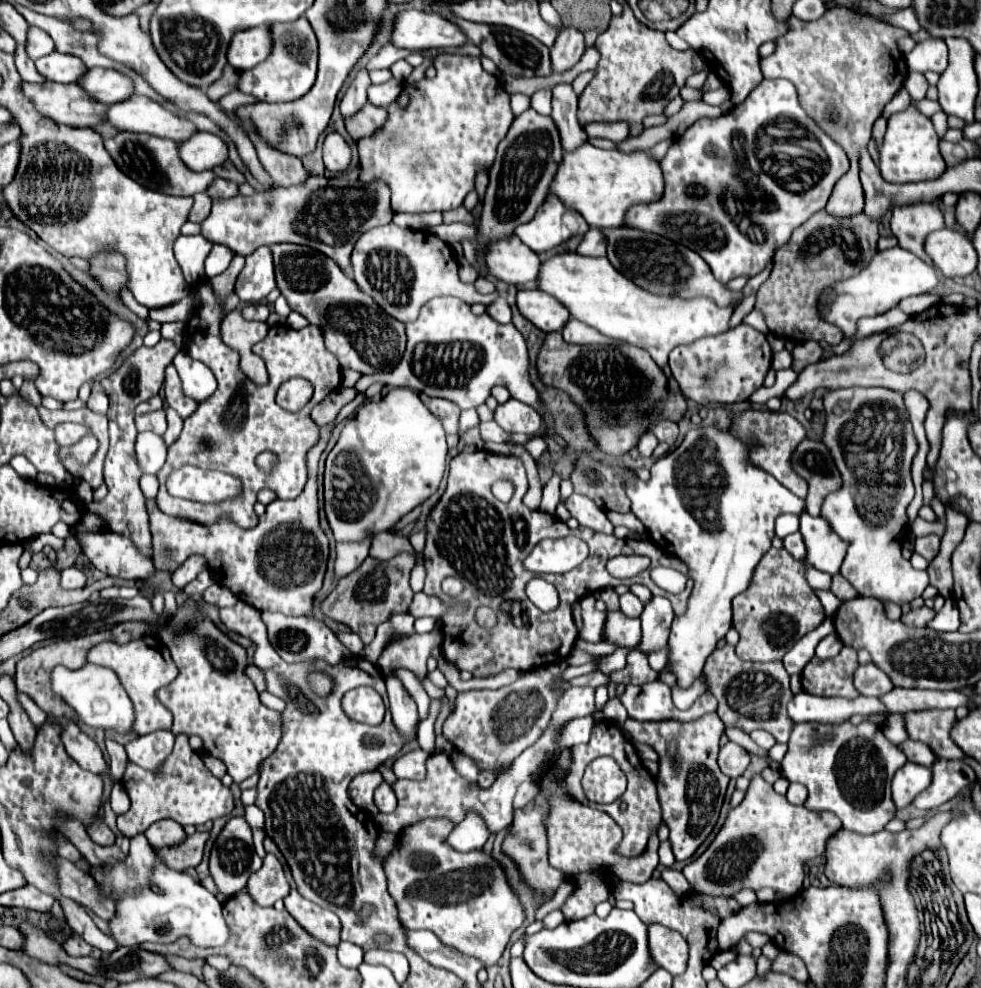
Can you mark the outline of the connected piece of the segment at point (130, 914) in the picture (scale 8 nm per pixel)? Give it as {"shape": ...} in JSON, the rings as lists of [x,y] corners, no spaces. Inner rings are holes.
{"shape":[[[157,860],[153,882],[159,886],[159,894],[143,888],[141,894],[127,894],[121,904],[117,904],[117,912],[109,922],[113,930],[113,938],[117,944],[129,944],[129,936],[135,936],[139,942],[157,942],[171,944],[179,938],[187,936],[195,946],[223,946],[227,942],[227,924],[223,922],[221,902],[199,882],[195,882],[187,872],[167,870],[163,862]]]}

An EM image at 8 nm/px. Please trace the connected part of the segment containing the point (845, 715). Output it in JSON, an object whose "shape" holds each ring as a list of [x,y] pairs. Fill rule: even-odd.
{"shape":[[[799,692],[791,700],[791,706],[789,706],[791,720],[795,720],[795,722],[819,722],[819,724],[843,724],[853,714],[875,714],[875,712],[885,712],[885,706],[877,698],[867,698],[867,696],[859,696],[855,700],[849,700],[849,698],[821,698],[821,696]]]}

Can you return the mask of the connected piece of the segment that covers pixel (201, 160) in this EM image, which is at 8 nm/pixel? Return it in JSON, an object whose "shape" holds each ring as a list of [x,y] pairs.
{"shape":[[[195,132],[189,140],[179,144],[179,156],[195,172],[211,170],[227,160],[227,146],[217,134]]]}

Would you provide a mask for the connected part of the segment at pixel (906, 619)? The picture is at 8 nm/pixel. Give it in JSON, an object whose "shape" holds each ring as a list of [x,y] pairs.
{"shape":[[[923,606],[923,608],[919,608],[919,610],[911,610],[909,614],[903,614],[903,616],[901,616],[901,622],[907,624],[907,626],[925,628],[933,618],[935,618],[935,610]]]}

